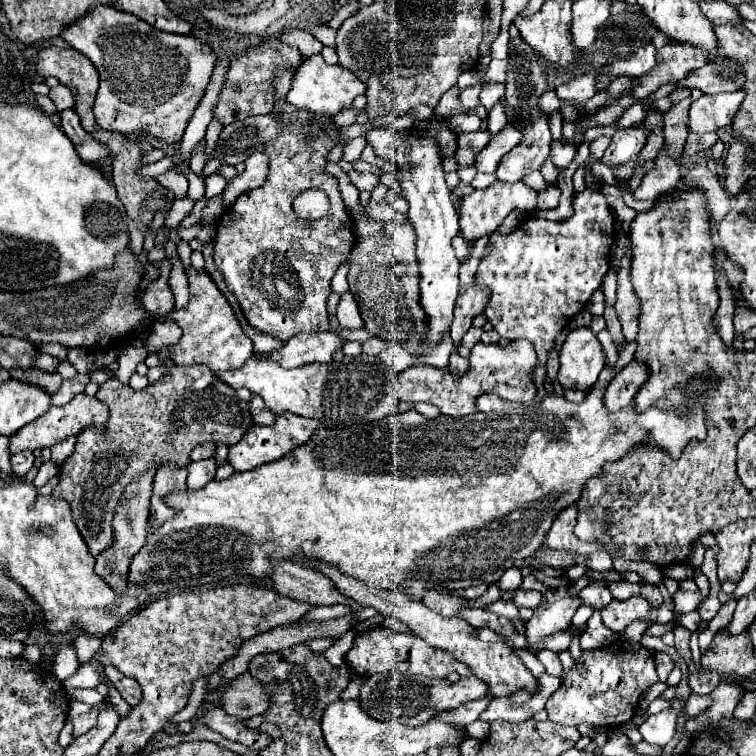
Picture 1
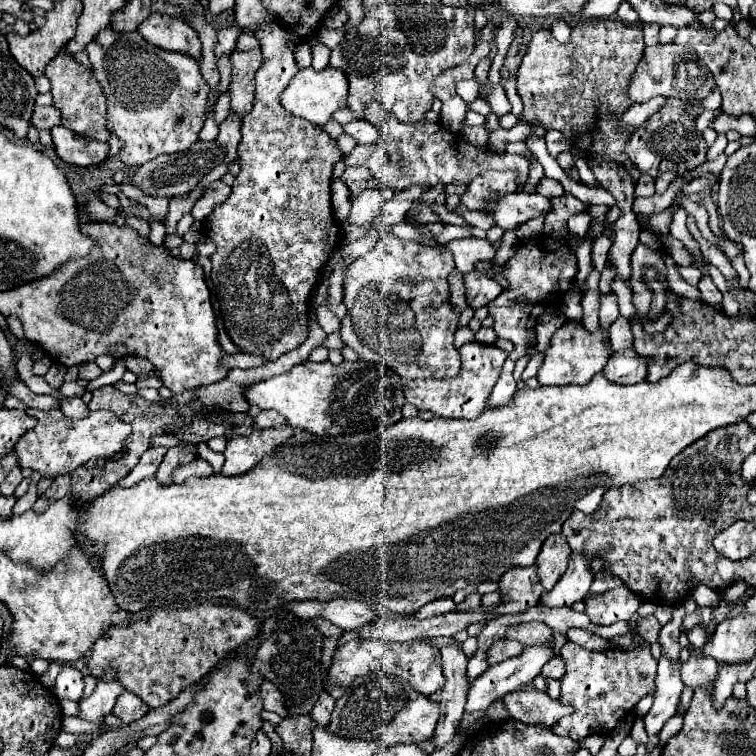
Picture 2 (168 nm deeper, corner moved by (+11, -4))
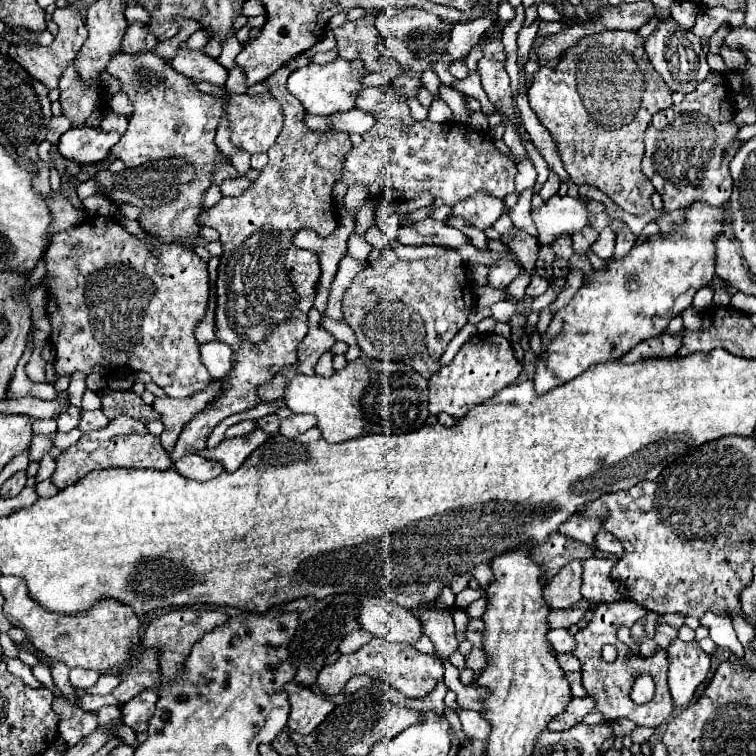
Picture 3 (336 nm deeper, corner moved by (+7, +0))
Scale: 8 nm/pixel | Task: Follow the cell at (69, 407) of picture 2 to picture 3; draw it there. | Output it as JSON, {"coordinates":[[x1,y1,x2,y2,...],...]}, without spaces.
{"coordinates":[[82,409,82,411,80,411,78,429,80,429,82,433,86,433,86,431,90,431,90,429,100,429,100,427,104,427,108,421,110,421,110,419,108,419,100,409,96,409,96,411,86,411,86,409]]}

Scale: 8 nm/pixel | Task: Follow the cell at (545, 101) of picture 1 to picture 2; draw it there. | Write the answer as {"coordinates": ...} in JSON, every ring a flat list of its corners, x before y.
{"coordinates":[[670,43,670,45,654,45,654,47,646,47,642,61,638,63,638,69,632,77,630,89,628,89,628,97,634,103,644,103,656,95,662,97,676,97,676,99,704,99,710,89,716,85,710,69,698,61,688,61,680,57,680,45]]}

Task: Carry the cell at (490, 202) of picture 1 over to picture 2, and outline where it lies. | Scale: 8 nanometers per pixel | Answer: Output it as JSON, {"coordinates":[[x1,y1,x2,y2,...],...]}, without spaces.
{"coordinates":[[508,193,504,197,500,197,496,203,490,205,490,215,496,217,498,221,498,227,502,229,514,229,516,225,528,221,528,219,534,219,534,217,540,217,540,215,546,215,552,211,552,201,538,195,538,193]]}

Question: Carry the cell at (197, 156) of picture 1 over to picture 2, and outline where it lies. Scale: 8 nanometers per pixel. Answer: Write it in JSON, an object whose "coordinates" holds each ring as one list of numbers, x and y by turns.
{"coordinates":[[230,55,218,57,218,71,220,71,220,85,218,86,218,97,228,90,230,83]]}

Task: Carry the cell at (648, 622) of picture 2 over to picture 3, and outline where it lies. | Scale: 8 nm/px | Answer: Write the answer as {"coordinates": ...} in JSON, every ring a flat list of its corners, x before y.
{"coordinates":[[656,621,656,633,654,633,654,641,660,647,668,647,672,643,672,639,676,639,676,629,664,621]]}

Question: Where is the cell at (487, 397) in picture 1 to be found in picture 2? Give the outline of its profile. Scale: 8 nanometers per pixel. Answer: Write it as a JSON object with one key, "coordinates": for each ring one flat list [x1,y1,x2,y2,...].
{"coordinates":[[538,237,538,239,524,241,518,247,516,255,508,261,502,275,508,279,510,291,504,291,492,303,488,303,488,311,496,319,496,323,494,323,496,335,510,339,516,345,516,349,508,355,502,367,500,379,498,379,496,387,492,389,492,395,488,399,490,407,504,405,506,401,512,399,512,393,518,391,513,371,516,361,522,355,526,355,528,343,534,341,534,337,536,337,536,331,534,331,536,319,546,311,542,301,552,301,552,297,556,297,556,295,562,297,572,287,576,271,578,271,576,255,570,251,570,247,564,241,554,241,550,237]]}

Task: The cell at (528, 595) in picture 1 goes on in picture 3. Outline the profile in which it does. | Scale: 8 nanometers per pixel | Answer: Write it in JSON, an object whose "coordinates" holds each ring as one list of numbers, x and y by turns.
{"coordinates":[[480,597,480,599,476,599,474,603,470,603,470,605,466,607,468,615,470,615,470,617,482,617,484,611,486,611,486,603,488,603,486,597]]}

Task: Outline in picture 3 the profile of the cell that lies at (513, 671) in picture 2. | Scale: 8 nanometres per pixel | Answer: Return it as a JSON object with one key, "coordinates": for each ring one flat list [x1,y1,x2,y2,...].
{"coordinates":[[552,629,548,631,548,643,552,647,552,651,556,655,562,655,562,653,570,653,572,651,572,645,574,645,574,637,566,631,566,629]]}

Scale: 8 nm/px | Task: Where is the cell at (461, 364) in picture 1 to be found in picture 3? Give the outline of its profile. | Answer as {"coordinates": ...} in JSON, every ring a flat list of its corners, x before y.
{"coordinates":[[448,249,432,259,398,259,390,267,368,263,344,291,344,319,356,333,362,355,400,361,414,367,424,379,440,369,440,357,454,335,466,325,474,295,462,257]]}

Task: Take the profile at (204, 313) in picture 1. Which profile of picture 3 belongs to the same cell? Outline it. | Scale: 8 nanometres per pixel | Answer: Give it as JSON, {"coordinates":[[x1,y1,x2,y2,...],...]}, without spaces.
{"coordinates":[[94,217,94,223,80,223,76,227,70,227,66,231,60,231,52,237,52,245,48,247,48,253,44,255,44,263,46,263,46,277,44,287,48,291,48,305,46,305,46,315,50,319,52,325,52,333,50,333,50,341,52,345,56,345,56,373,58,375,72,375,74,371,82,371,86,375,90,373,104,373,104,375,112,375,118,369,124,369,128,365,128,371,136,369,136,371,146,371,152,375,154,383,158,387,162,387,166,391,166,395,170,397,190,397,202,389,206,389,212,383,212,377,208,373,208,369,202,365,200,361,200,345,194,337,194,329,196,325,202,321,202,317,206,315,208,309,208,263,202,261,198,255,194,255,194,251,190,247,178,245,178,243,160,243,156,247,152,247,150,243,138,239,136,235,128,233,120,223,116,223,112,217]]}

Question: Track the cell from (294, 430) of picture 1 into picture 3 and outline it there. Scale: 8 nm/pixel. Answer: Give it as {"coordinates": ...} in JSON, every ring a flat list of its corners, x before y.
{"coordinates":[[256,429,256,431,252,431,252,433,244,435,244,437,224,439,216,449,212,449,212,451,204,449,202,455,210,457,210,459,216,459,218,463,224,465,224,469,226,469,228,473,234,473,234,471,246,461,246,457,248,457,254,449,258,449,264,441,268,441,268,439,270,439,268,433]]}

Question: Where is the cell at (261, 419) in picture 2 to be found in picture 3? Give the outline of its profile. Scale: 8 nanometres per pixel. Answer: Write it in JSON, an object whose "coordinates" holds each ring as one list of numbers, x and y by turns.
{"coordinates":[[290,415,290,417,282,419,278,433,286,435,286,437,298,437,300,433,306,433,314,425,316,425,314,417,308,417,308,415]]}

